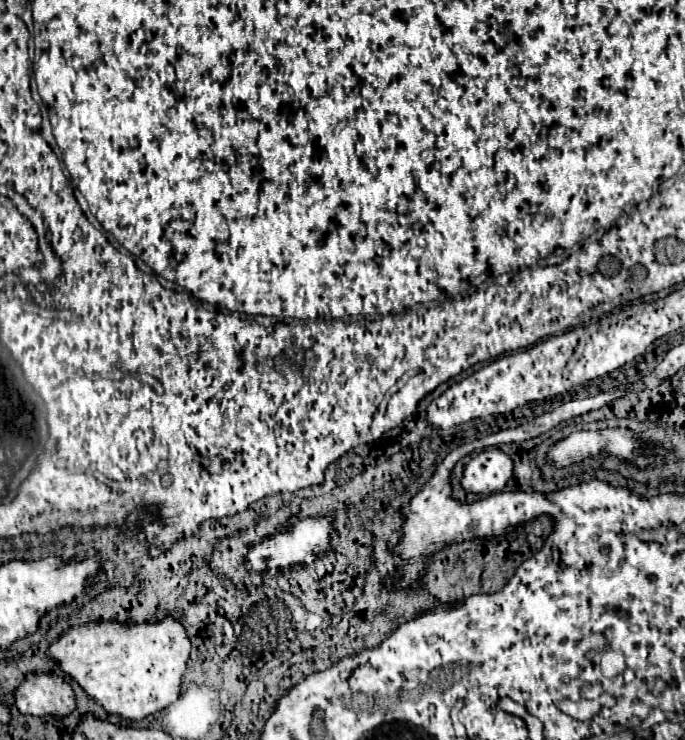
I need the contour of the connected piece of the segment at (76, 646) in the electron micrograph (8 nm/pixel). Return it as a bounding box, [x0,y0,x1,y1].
[48,617,190,721]

